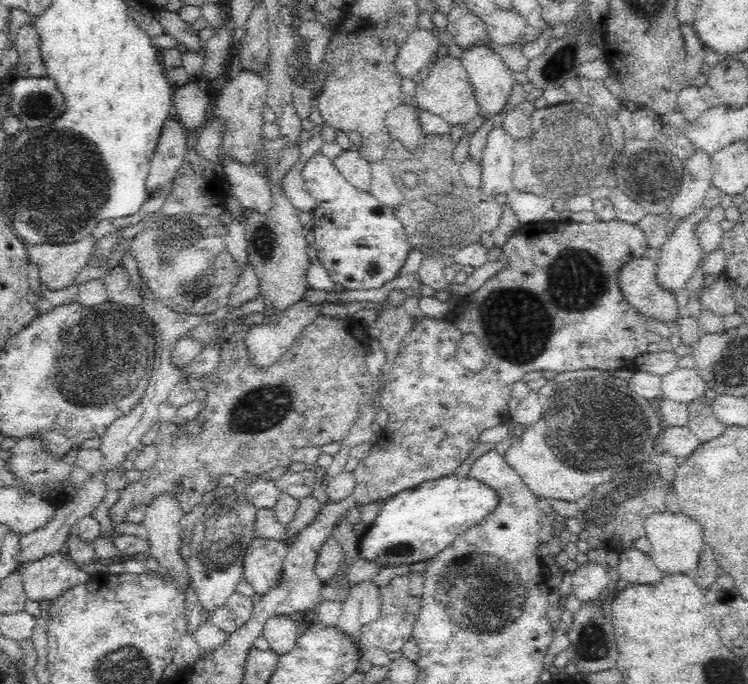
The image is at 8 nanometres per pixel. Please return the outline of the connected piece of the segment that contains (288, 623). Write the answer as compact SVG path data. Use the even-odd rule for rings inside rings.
M270 616L264 624L263 635L270 648L279 656L290 652L298 638L298 628L294 625L295 616Z

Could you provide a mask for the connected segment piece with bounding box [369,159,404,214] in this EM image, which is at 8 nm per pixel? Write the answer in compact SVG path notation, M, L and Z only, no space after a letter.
M383 160L369 164L371 170L371 189L369 194L382 205L392 209L396 214L404 197L396 186L391 168Z

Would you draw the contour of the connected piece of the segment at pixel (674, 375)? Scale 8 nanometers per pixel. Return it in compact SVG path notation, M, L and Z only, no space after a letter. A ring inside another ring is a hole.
M676 367L672 372L661 377L662 397L681 403L703 399L707 384L694 368Z

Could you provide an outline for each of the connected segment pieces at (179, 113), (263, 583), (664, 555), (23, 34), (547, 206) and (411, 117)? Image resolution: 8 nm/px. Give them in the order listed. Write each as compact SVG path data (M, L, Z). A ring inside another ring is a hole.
M191 78L173 91L173 116L181 122L184 130L199 130L207 122L206 110L212 104L200 78Z
M262 536L251 540L244 560L243 578L256 593L264 595L278 584L287 548L284 540L270 540Z
M667 509L666 512L648 516L644 520L644 530L651 544L650 555L663 576L689 574L698 566L698 558L706 542L703 539L703 528L692 518L682 512L671 513Z
M25 24L18 29L15 49L18 54L14 65L15 77L45 76L46 67L39 47L40 37L34 25Z
M514 188L507 193L507 198L521 225L544 220L553 208L551 199Z
M415 103L400 104L386 113L385 123L392 140L397 140L407 150L414 150L420 142L423 132L419 125L416 109L420 109Z

